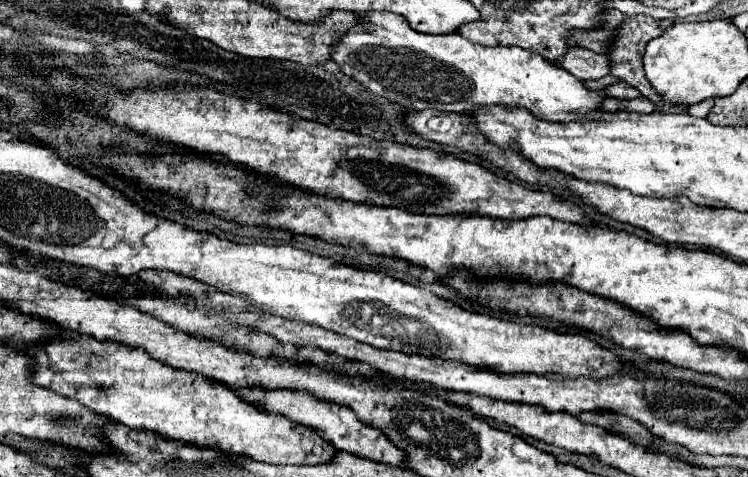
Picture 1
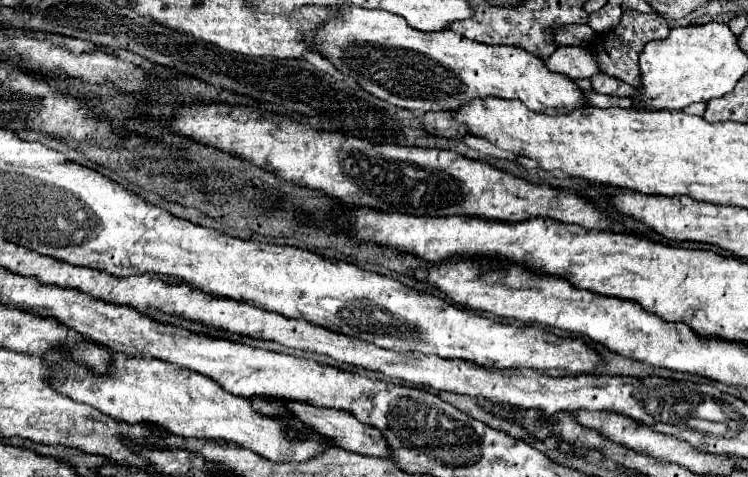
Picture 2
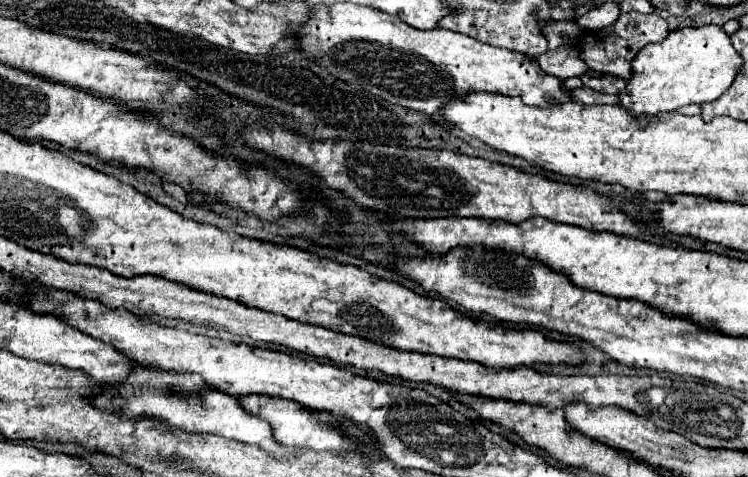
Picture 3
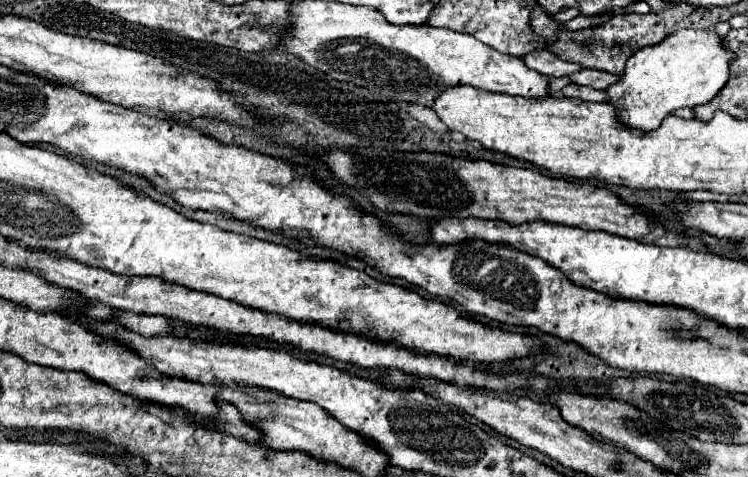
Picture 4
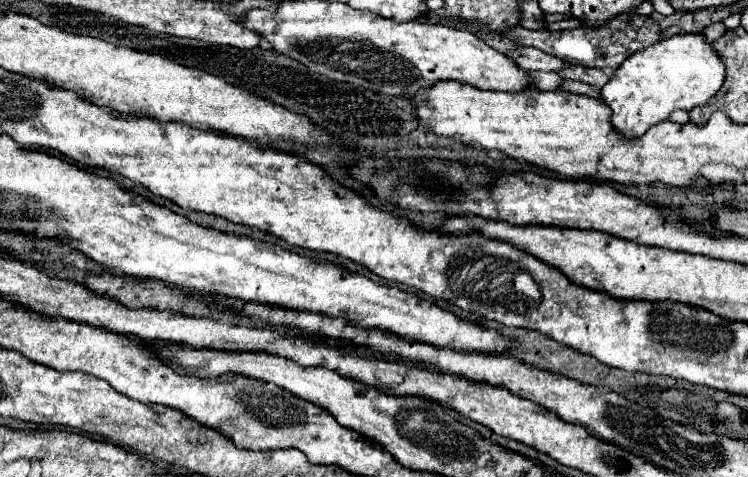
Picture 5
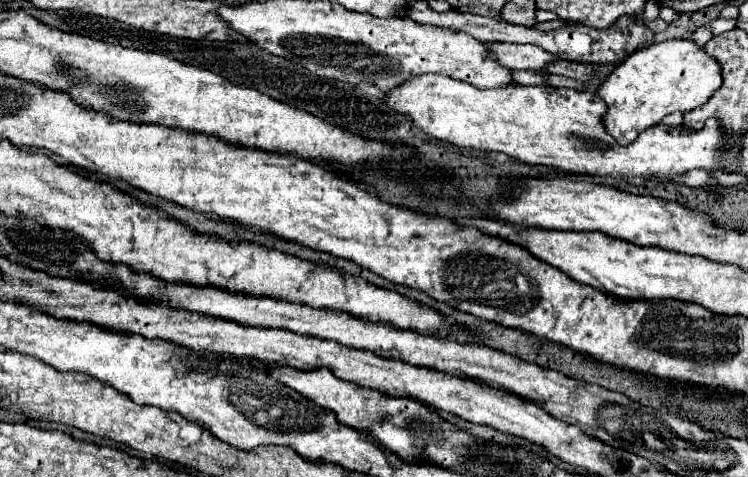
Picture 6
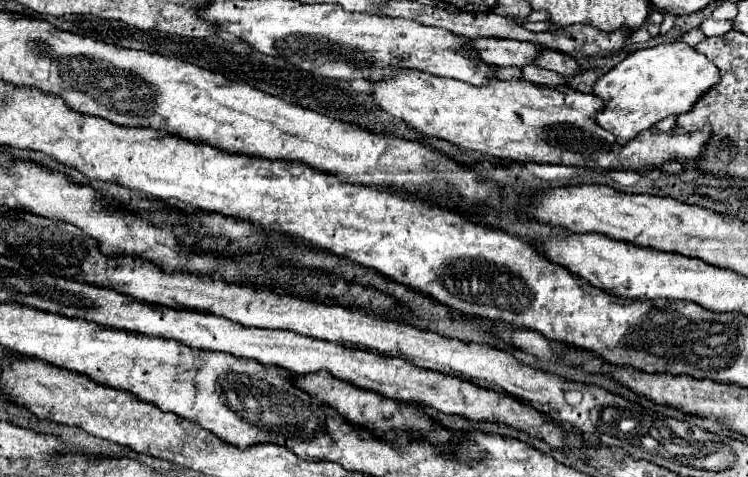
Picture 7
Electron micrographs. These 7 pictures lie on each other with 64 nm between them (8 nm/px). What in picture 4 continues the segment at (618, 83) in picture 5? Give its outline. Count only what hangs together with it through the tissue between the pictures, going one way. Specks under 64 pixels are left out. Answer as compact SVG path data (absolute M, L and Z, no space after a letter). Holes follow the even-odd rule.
M676 30L660 44L634 52L624 74L606 88L606 94L624 126L650 132L674 110L710 102L730 78L730 60L732 54L722 46L722 38L714 30Z

